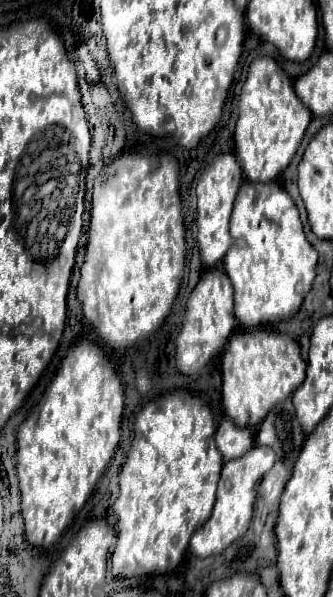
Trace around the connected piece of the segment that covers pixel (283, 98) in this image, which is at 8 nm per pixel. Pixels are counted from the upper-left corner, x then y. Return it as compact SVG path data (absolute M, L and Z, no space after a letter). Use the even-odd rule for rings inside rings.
M269 56L253 60L239 96L239 118L235 126L235 152L245 178L249 182L275 180L295 156L309 120L311 112L301 100L297 100L293 82L283 68L279 68ZM271 84L279 84L277 90Z

